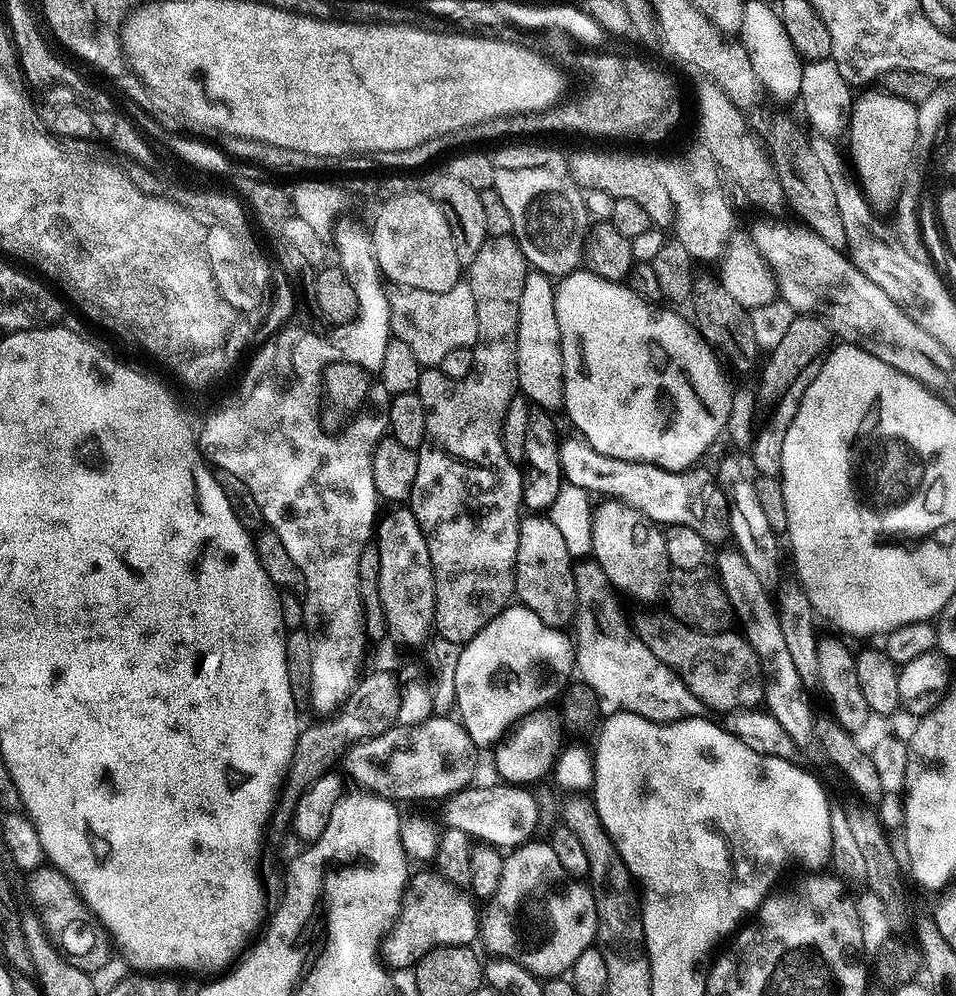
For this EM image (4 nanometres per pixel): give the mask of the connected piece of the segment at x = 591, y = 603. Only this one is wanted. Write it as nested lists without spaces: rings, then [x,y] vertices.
[[[588,558],[585,564],[577,563],[572,573],[576,583],[574,668],[582,683],[594,690],[601,713],[610,717],[615,712],[629,712],[659,724],[703,717],[704,703],[673,668],[658,662],[646,650],[644,643],[633,634],[629,621],[616,613],[612,605],[614,592],[602,566]]]

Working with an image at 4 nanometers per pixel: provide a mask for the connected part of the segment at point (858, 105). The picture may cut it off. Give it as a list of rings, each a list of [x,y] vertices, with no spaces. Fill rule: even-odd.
[[[872,90],[861,91],[864,93],[855,97],[852,118],[846,129],[848,148],[852,151],[850,164],[866,197],[892,193],[896,184],[901,182],[918,124],[917,105],[904,97],[895,96],[893,92],[868,91]]]

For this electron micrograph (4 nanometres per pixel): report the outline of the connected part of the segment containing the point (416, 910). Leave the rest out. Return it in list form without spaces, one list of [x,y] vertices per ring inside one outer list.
[[[413,871],[408,877],[400,914],[382,945],[382,958],[391,969],[411,969],[435,948],[477,943],[481,917],[478,908],[476,912],[477,901],[461,885],[440,875],[439,871],[431,871]]]

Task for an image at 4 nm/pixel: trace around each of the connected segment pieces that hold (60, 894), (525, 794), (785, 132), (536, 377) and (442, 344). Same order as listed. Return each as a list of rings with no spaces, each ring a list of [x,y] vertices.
[[[51,866],[34,869],[27,880],[28,892],[32,895],[30,902],[38,910],[56,947],[83,972],[96,974],[99,968],[106,967],[112,956],[110,933],[80,897],[74,882]]]
[[[495,783],[492,786],[467,786],[453,794],[446,804],[445,823],[481,843],[491,844],[501,850],[511,850],[533,837],[531,835],[538,826],[540,810],[531,789],[523,785]]]
[[[780,116],[768,124],[766,148],[772,157],[772,165],[778,174],[787,203],[805,220],[807,227],[815,235],[821,236],[828,244],[844,246],[846,235],[843,234],[841,215],[838,212],[837,199],[830,186],[824,167],[817,161],[808,141],[809,133],[799,128],[788,116]]]
[[[535,270],[529,271],[522,286],[522,302],[518,306],[518,382],[519,391],[540,410],[557,410],[564,407],[564,367],[560,349],[560,331],[556,313],[556,284],[553,277]]]
[[[461,278],[460,281],[450,290],[445,292],[431,292],[430,290],[414,290],[413,288],[393,287],[388,293],[388,301],[390,302],[390,326],[392,327],[393,337],[402,342],[406,342],[406,346],[410,346],[410,350],[414,350],[414,358],[418,358],[418,362],[422,366],[438,366],[442,362],[442,358],[446,358],[446,354],[450,354],[450,350],[458,350],[459,348],[472,348],[478,338],[478,310],[474,310],[474,290],[468,285],[467,279]]]

